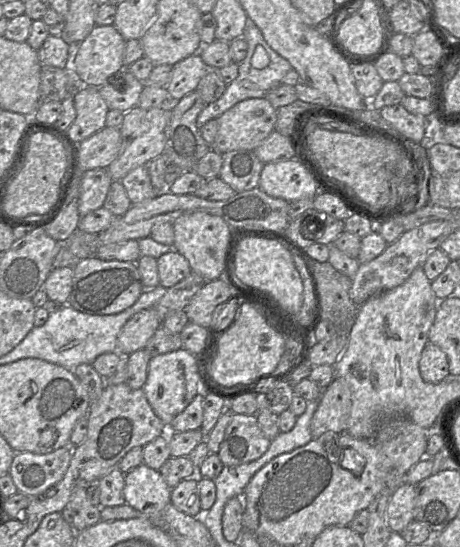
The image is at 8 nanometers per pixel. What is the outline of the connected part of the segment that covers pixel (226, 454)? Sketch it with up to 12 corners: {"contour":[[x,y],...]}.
{"contour":[[233,414],[217,454],[224,466],[260,458],[271,441],[256,415]]}

